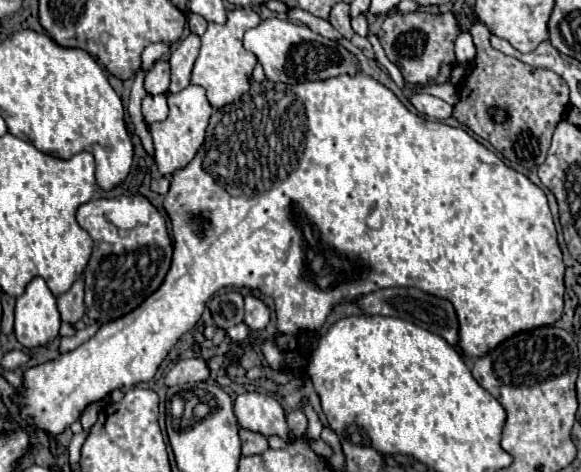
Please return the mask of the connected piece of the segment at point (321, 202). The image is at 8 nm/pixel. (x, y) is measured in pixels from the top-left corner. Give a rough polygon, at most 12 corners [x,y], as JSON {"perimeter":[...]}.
{"perimeter":[[364,71],[250,81],[130,315],[24,373],[58,435],[222,287],[274,371],[338,303],[448,299],[482,357],[554,325],[546,195]]}

